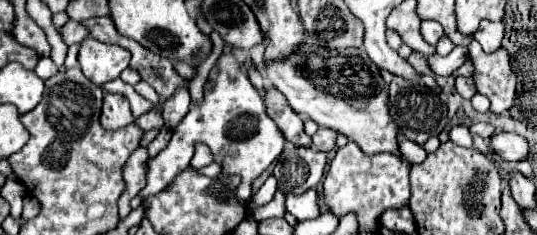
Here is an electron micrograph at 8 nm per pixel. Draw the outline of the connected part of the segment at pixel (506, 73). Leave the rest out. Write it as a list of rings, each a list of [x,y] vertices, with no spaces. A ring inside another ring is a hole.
[[[472,40],[468,46],[468,58],[474,64],[474,82],[480,94],[484,94],[492,106],[490,112],[502,114],[512,108],[516,96],[516,74],[510,66],[506,48],[498,48],[486,54],[482,46]]]

